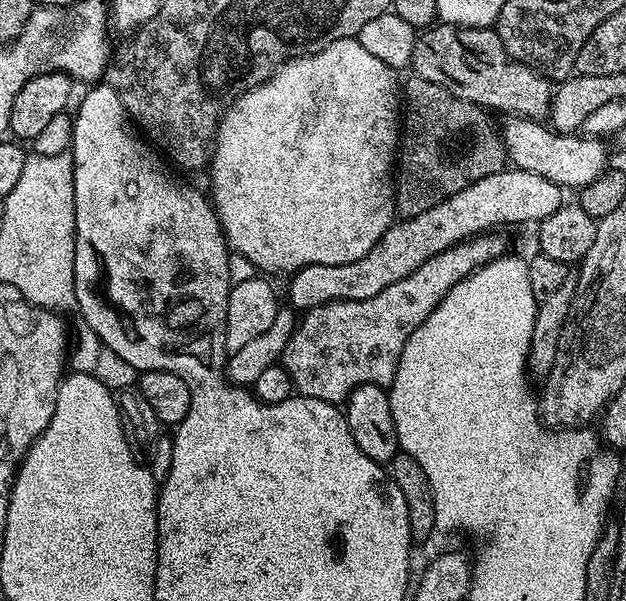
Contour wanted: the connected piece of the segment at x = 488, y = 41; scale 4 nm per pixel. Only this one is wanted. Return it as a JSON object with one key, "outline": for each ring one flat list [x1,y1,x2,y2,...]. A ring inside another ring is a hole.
{"outline":[[434,24,422,29,415,40,415,52,411,70,414,75,423,80,431,80,431,84,439,84,447,88,455,96,473,102,486,111,498,110,501,116,516,116,519,118,544,119,549,113,549,105,553,103,554,87,544,73,528,66,523,60,510,58,499,40,496,29,488,26,446,26]]}

